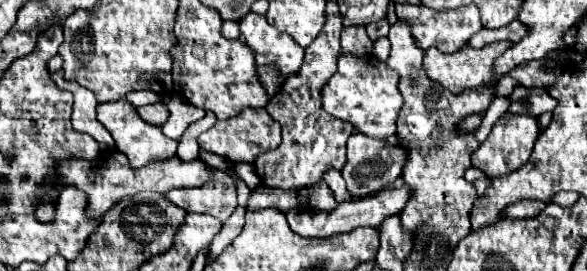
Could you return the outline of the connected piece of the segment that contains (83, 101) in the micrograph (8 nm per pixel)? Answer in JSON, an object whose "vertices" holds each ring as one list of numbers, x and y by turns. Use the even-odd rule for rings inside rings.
{"vertices":[[62,70,52,74,52,80,56,82,56,85,63,90,70,90,74,94,74,108,76,112,80,112,82,108,96,108,98,100,96,100,96,94,88,88,82,88,78,82,72,82,72,80,64,79,64,72]]}

